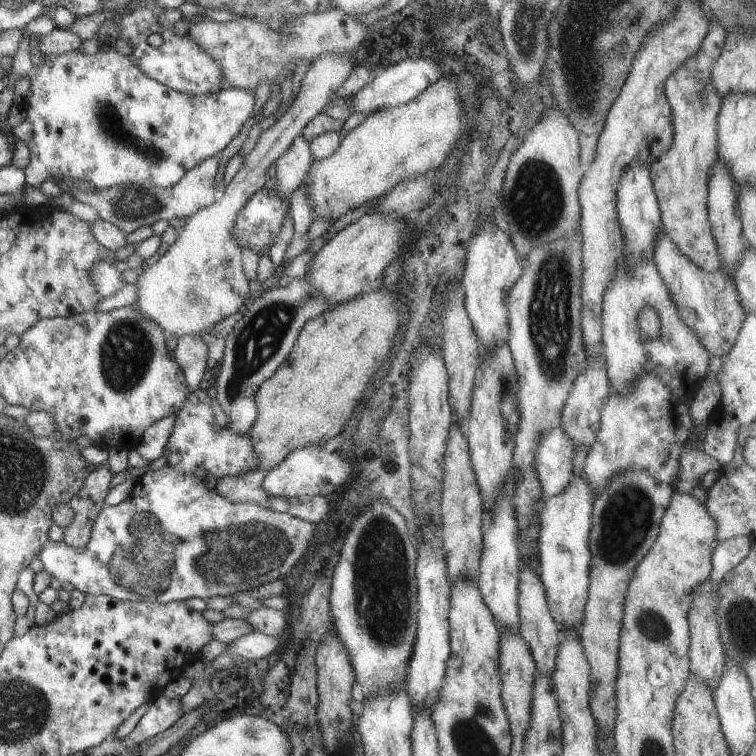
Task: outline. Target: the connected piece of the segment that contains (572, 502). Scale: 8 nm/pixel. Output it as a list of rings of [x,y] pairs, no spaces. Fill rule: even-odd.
[[[582,447],[574,448],[572,471],[574,478],[560,492],[543,501],[538,513],[539,536],[537,543],[538,575],[551,618],[558,630],[577,629],[581,626],[588,591],[590,552],[588,534],[591,526],[594,494],[583,480],[580,470],[586,457]]]

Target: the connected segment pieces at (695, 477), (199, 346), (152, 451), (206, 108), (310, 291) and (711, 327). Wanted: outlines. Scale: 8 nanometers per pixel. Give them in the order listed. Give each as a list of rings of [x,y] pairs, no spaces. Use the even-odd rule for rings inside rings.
[[[686,441],[678,460],[678,476],[669,484],[673,490],[681,494],[688,494],[688,490],[699,484],[700,478],[705,473],[717,473],[722,465],[718,460],[703,451],[689,450],[685,447]]]
[[[181,335],[178,338],[174,351],[171,355],[176,360],[176,363],[179,365],[181,373],[183,374],[185,387],[187,388],[185,398],[187,398],[190,392],[204,385],[203,381],[201,380],[201,376],[203,376],[203,372],[209,366],[206,352],[207,345],[203,343],[200,335]]]
[[[169,415],[150,424],[143,431],[140,441],[135,446],[135,452],[146,458],[149,463],[158,458],[163,452],[174,420],[175,415]]]
[[[112,45],[107,51],[97,51],[92,55],[83,54],[80,49],[71,52],[65,52],[62,55],[45,55],[41,56],[43,63],[33,65],[29,78],[31,81],[29,98],[24,100],[21,105],[26,112],[24,120],[32,126],[31,141],[28,142],[27,148],[30,152],[30,161],[22,169],[24,172],[24,182],[27,187],[39,187],[39,184],[45,180],[55,180],[64,176],[65,178],[82,180],[86,184],[94,185],[97,189],[106,189],[115,186],[125,186],[129,184],[139,184],[146,187],[155,186],[160,189],[173,186],[180,178],[196,164],[210,156],[217,155],[231,142],[233,136],[239,132],[241,125],[252,116],[254,94],[250,90],[240,89],[237,87],[224,87],[221,90],[202,95],[201,97],[192,97],[176,90],[169,89],[160,82],[147,78],[139,68],[131,62],[129,56],[121,56],[117,53]]]
[[[290,279],[286,286],[275,286],[263,290],[253,303],[248,302],[247,306],[245,314],[233,324],[231,332],[223,339],[223,355],[216,365],[218,373],[213,379],[215,398],[221,410],[227,415],[230,429],[239,434],[247,433],[252,427],[256,417],[254,394],[259,385],[275,372],[279,363],[289,354],[293,341],[297,338],[305,321],[331,309],[328,308],[326,298],[312,284],[303,279]]]
[[[663,232],[657,234],[652,258],[683,324],[697,337],[709,356],[723,358],[733,346],[746,317],[739,304],[734,281],[721,271],[704,271],[684,257]]]

